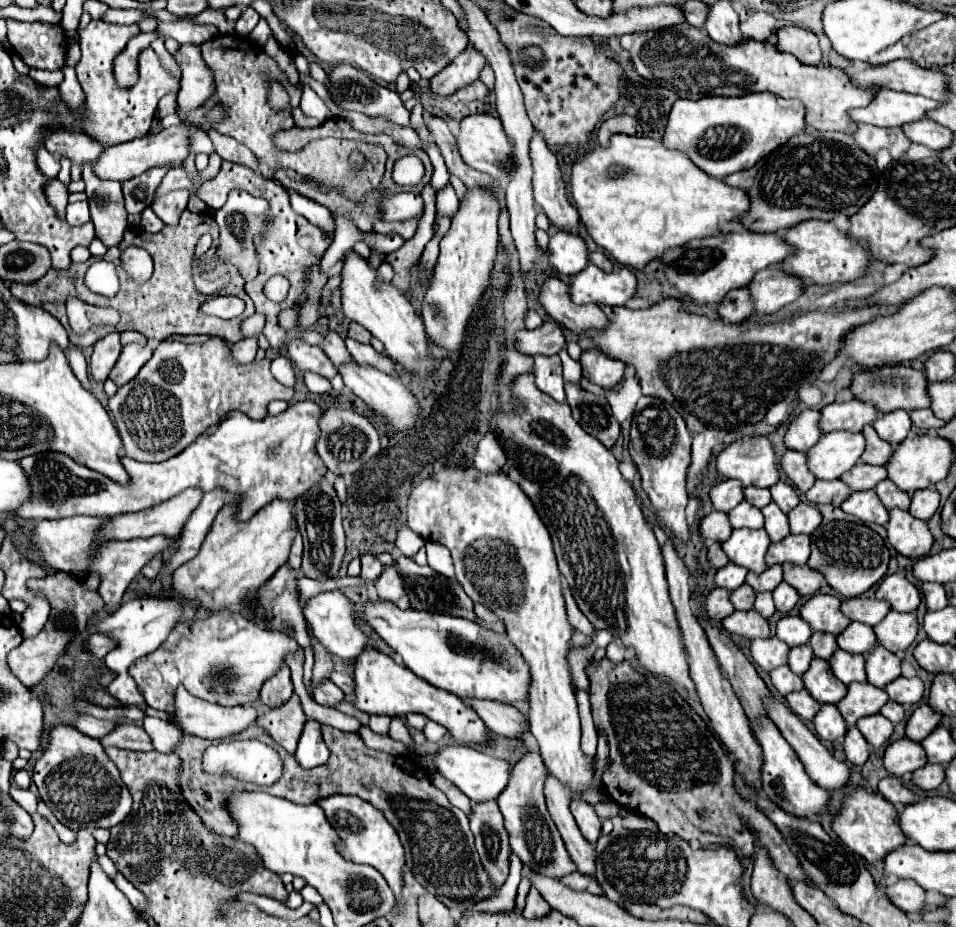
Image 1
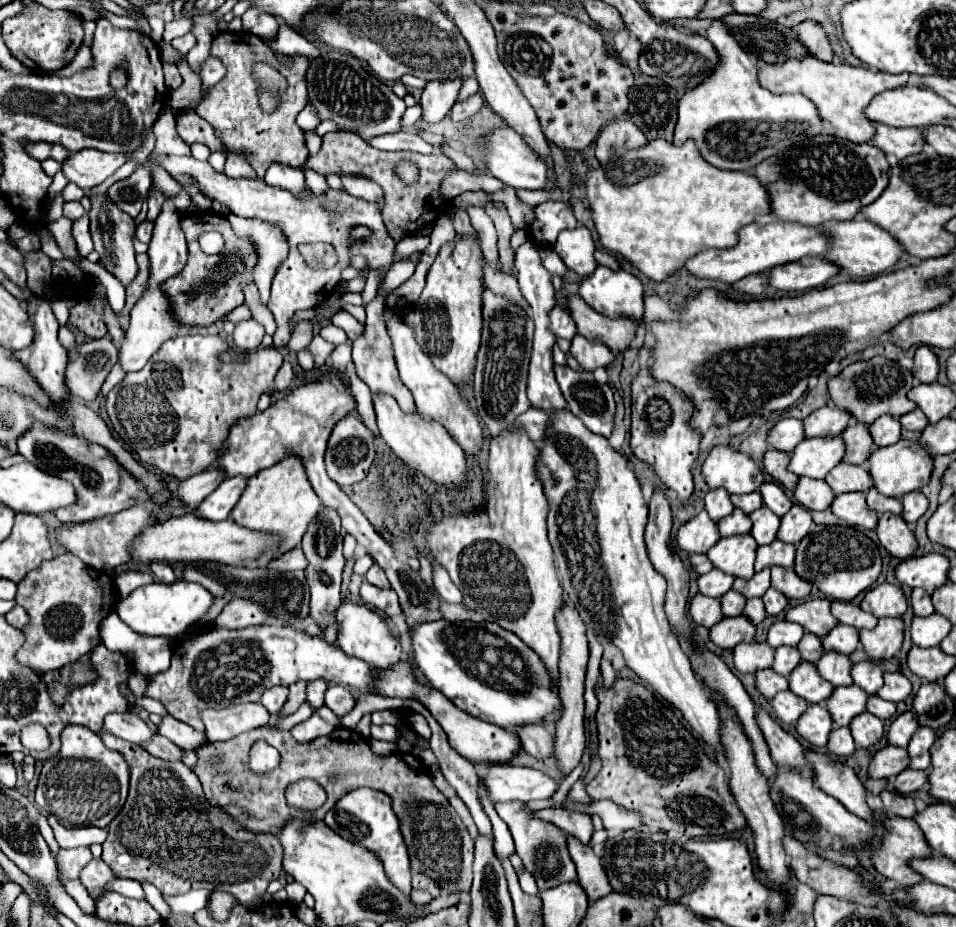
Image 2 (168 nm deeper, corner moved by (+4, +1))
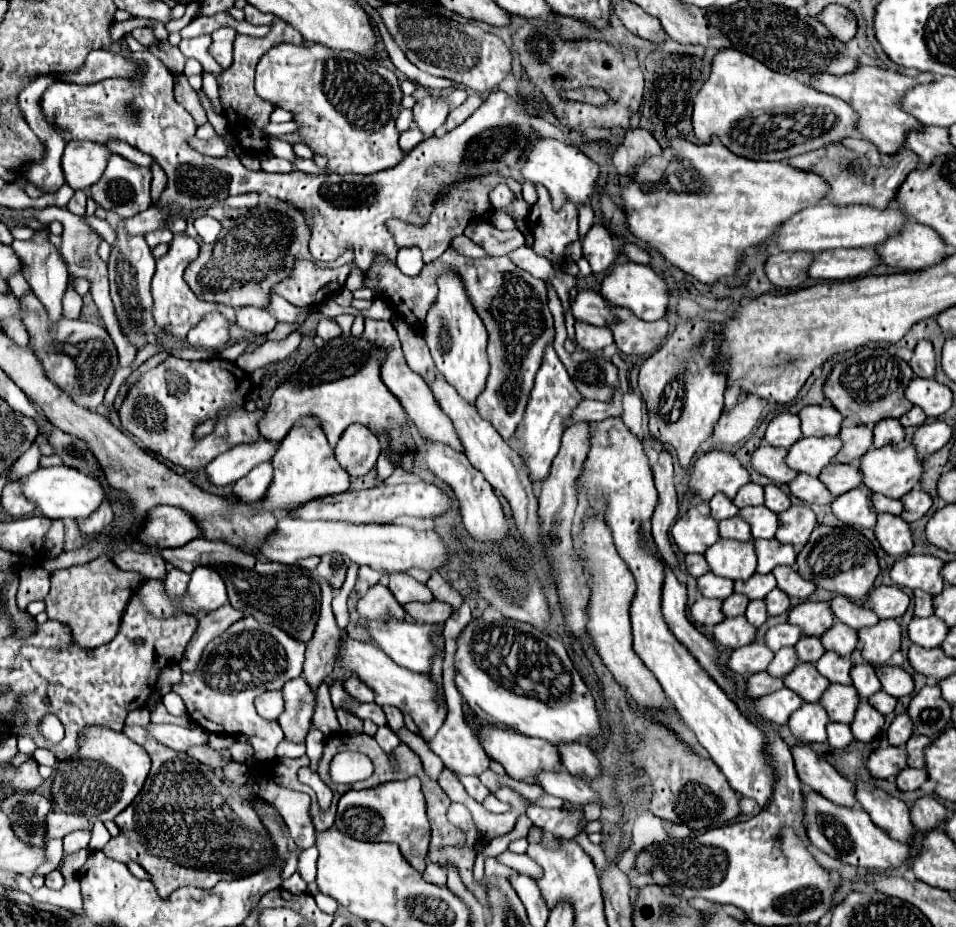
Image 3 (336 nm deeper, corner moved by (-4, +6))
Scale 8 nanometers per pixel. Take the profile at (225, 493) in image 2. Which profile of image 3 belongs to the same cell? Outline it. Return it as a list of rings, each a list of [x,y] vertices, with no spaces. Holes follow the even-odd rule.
[[[264,462],[234,484],[234,496],[240,498],[242,502],[256,502],[264,498],[270,484],[272,484],[272,464]]]

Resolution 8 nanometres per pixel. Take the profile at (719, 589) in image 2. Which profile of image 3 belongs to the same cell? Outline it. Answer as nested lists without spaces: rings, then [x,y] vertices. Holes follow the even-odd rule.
[[[704,574],[698,578],[698,590],[706,598],[718,598],[724,600],[734,592],[734,582],[728,578],[720,578],[714,574]]]

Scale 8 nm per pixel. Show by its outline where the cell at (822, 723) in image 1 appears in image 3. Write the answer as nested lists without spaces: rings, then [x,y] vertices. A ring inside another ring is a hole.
[[[802,704],[788,720],[792,736],[804,744],[826,742],[826,724],[830,722],[820,704]]]

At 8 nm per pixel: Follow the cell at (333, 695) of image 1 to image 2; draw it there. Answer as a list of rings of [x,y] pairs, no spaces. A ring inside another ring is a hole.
[[[330,685],[328,691],[326,691],[326,697],[324,697],[324,705],[328,709],[332,709],[338,717],[344,717],[346,713],[352,711],[356,701],[354,701],[354,695],[352,695],[352,691],[348,687]]]

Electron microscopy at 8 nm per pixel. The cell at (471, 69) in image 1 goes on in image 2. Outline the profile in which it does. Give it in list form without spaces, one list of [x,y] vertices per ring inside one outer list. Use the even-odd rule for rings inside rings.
[[[444,79],[444,81],[428,81],[422,89],[422,119],[428,123],[436,123],[448,115],[454,101],[458,99],[458,91],[464,79]]]

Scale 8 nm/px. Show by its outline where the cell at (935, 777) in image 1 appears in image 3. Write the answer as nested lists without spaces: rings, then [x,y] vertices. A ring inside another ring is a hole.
[[[904,768],[898,778],[896,778],[896,786],[906,792],[906,790],[918,790],[924,782],[928,780],[926,770],[916,770],[916,768]]]

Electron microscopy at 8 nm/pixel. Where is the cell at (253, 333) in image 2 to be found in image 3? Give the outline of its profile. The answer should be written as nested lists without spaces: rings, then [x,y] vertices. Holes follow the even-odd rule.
[[[238,308],[236,310],[236,324],[240,328],[252,330],[254,334],[266,334],[272,332],[272,328],[276,326],[276,318],[268,312],[268,310],[260,310],[260,308]]]

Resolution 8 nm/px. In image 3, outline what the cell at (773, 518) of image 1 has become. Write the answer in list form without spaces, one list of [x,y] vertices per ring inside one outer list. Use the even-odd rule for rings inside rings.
[[[754,506],[742,508],[738,514],[750,524],[754,538],[774,538],[778,530],[778,516],[772,510],[768,510],[766,506]]]

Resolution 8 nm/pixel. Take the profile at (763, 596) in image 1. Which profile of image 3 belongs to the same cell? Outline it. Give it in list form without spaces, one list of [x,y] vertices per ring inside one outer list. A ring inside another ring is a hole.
[[[752,600],[750,604],[748,604],[748,608],[746,608],[746,620],[754,626],[754,628],[760,628],[762,624],[764,624],[764,620],[766,620],[766,604],[764,604],[764,600]]]

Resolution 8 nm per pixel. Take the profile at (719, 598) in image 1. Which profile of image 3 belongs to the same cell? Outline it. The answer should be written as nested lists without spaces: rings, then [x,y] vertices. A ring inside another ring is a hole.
[[[698,596],[696,602],[690,606],[690,616],[692,616],[694,622],[698,622],[702,626],[714,626],[714,624],[724,620],[720,606],[722,606],[720,600]]]

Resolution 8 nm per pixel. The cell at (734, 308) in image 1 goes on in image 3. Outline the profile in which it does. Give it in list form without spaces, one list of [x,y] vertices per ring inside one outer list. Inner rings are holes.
[[[776,254],[766,262],[766,274],[780,288],[796,288],[808,280],[808,266],[814,254]]]

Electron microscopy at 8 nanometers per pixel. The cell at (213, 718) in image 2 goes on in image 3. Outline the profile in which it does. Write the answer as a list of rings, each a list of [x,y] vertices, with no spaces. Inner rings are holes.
[[[268,690],[256,698],[256,710],[266,720],[278,720],[284,712],[284,696],[280,690]]]

